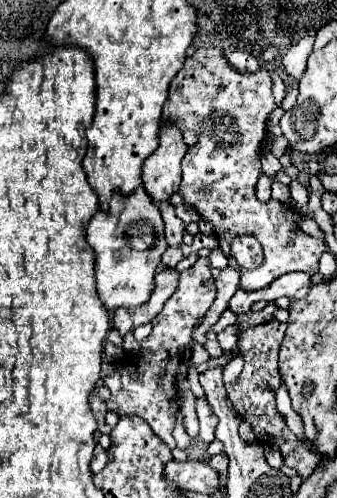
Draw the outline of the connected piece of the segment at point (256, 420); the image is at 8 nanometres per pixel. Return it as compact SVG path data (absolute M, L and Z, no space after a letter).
M271 320L271 322L259 324L259 326L247 328L239 336L239 352L245 358L245 366L243 366L243 372L239 374L239 378L227 386L227 398L233 404L233 408L237 410L237 414L241 414L241 418L245 422L249 422L249 426L255 432L255 440L263 446L275 446L281 452L285 466L297 470L301 480L307 480L309 474L321 464L321 456L315 456L313 452L305 450L303 444L299 444L295 434L287 428L283 416L275 408L275 392L281 384L277 356L279 356L279 348L281 348L285 330L287 330L287 324Z

